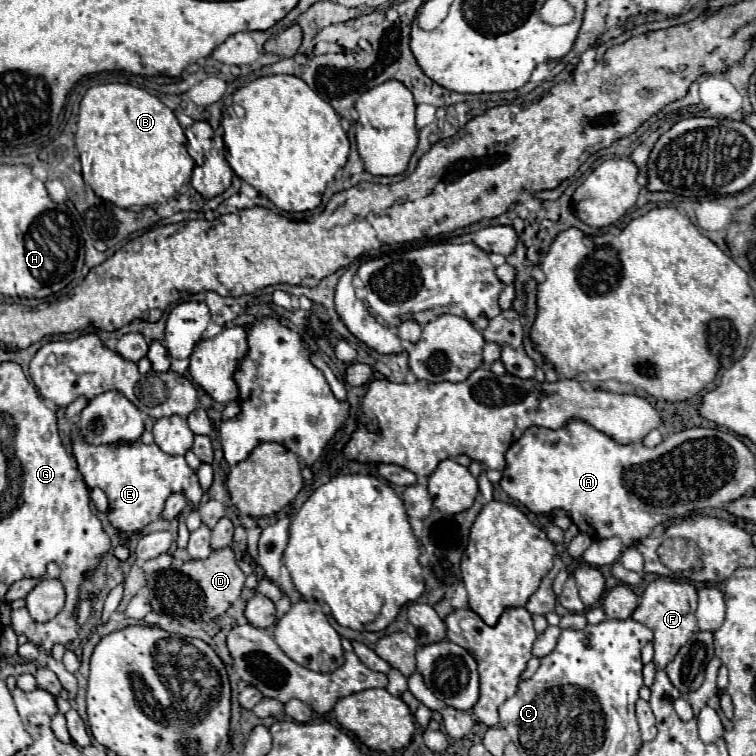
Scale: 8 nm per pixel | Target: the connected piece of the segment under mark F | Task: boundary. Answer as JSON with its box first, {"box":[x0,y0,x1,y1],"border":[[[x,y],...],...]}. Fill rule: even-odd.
{"box":[631,578,697,670],"border":[[[657,578],[645,588],[639,600],[639,606],[631,618],[653,630],[653,636],[655,636],[653,638],[653,648],[655,648],[653,664],[657,670],[663,670],[675,658],[679,648],[689,640],[689,636],[693,636],[693,632],[697,630],[695,608],[697,608],[697,590],[689,582]]]}

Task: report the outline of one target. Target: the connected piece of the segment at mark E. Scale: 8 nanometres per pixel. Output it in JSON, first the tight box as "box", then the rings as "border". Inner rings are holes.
{"box":[73,442,203,532],"border":[[[87,442],[73,444],[77,468],[89,488],[101,488],[109,498],[109,522],[121,532],[133,532],[149,522],[155,522],[163,502],[173,494],[181,492],[187,498],[187,506],[197,506],[203,490],[197,482],[195,470],[185,462],[185,456],[165,454],[157,444],[123,442],[91,446]],[[153,498],[153,500],[151,500]]]}

